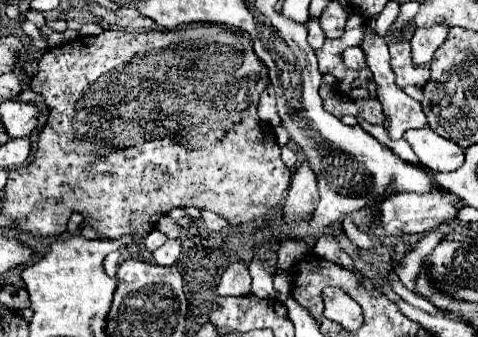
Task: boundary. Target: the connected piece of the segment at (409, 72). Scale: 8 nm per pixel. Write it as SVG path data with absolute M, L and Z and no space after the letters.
M408 39L392 41L390 43L390 57L392 57L392 71L396 75L396 85L400 89L408 85L416 85L424 89L430 77L430 65L416 65L412 61L412 47Z

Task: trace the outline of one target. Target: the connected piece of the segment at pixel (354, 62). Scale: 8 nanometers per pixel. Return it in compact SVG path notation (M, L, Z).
M348 47L344 53L342 53L342 59L344 59L344 65L348 69L364 69L366 67L366 57L362 53L360 47Z

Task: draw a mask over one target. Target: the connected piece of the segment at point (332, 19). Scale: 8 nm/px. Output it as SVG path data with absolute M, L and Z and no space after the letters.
M330 1L328 7L320 15L322 31L328 39L338 39L344 33L344 23L346 23L346 11L342 5L336 5L336 1Z

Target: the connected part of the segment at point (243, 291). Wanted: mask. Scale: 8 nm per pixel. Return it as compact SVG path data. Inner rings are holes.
M242 259L232 261L232 265L224 271L222 281L218 285L218 295L248 295L252 289L252 277Z

